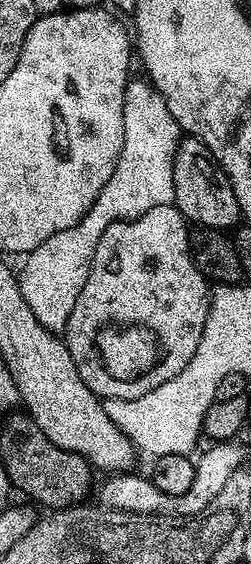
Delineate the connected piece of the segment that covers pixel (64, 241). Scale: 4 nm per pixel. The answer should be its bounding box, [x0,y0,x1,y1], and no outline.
[18,79,181,334]

